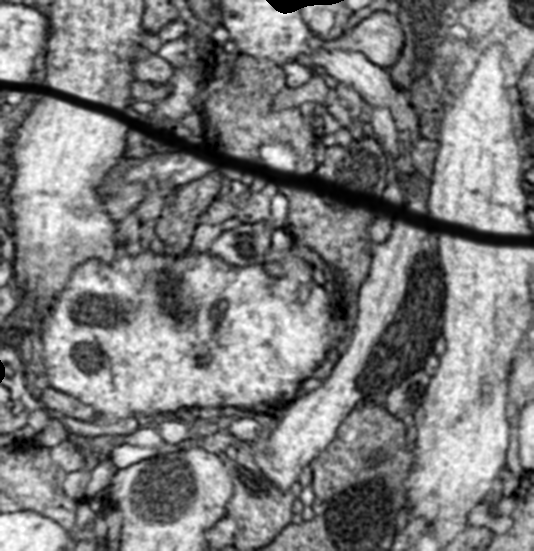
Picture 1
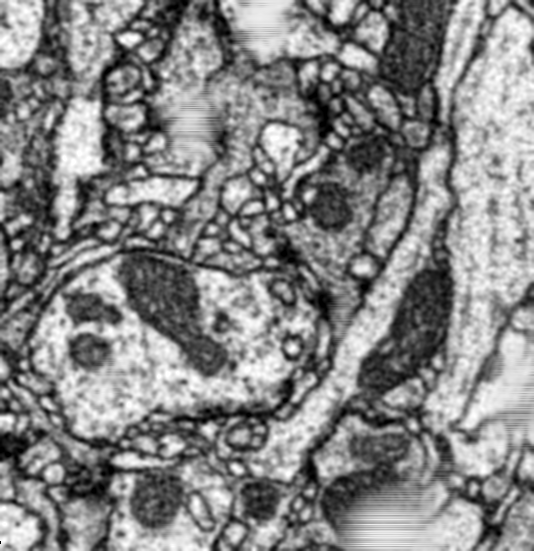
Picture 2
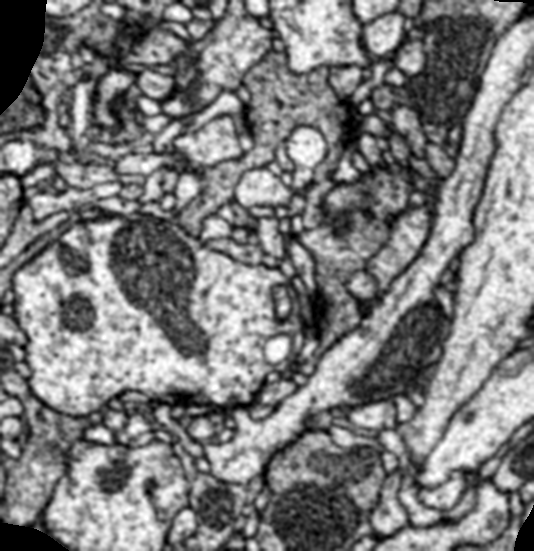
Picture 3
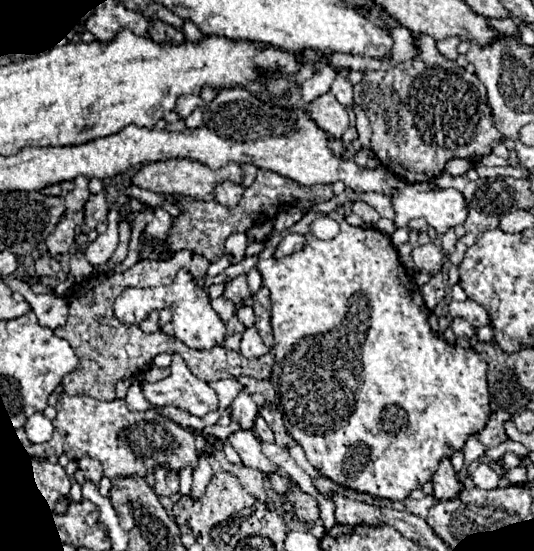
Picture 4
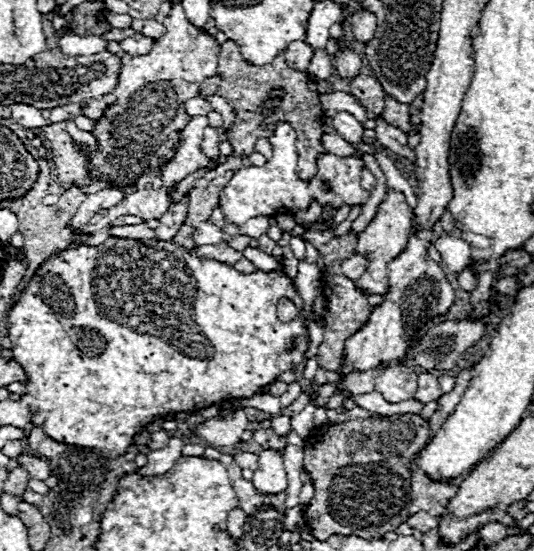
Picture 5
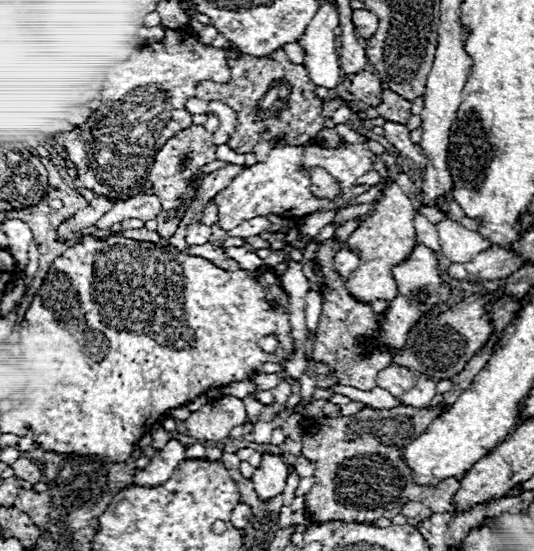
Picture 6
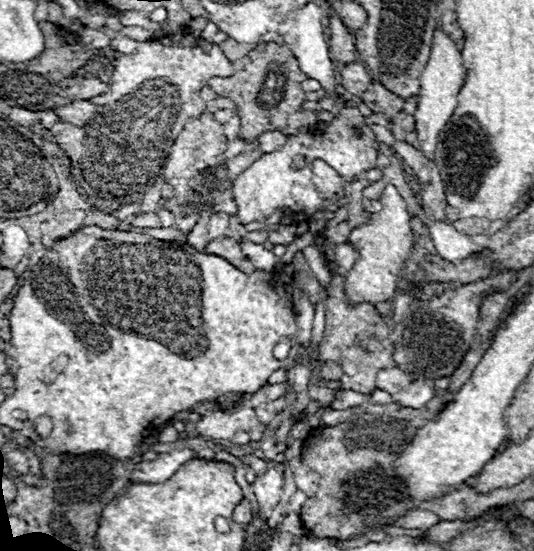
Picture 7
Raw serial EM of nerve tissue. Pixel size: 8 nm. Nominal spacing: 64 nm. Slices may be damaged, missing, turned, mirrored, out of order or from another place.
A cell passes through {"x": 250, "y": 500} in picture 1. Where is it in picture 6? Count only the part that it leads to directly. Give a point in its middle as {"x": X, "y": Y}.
{"x": 262, "y": 528}

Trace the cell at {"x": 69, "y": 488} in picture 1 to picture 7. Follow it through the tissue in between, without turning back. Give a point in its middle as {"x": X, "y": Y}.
{"x": 16, "y": 459}

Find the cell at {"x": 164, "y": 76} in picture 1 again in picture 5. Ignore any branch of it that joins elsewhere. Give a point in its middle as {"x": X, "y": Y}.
{"x": 133, "y": 45}

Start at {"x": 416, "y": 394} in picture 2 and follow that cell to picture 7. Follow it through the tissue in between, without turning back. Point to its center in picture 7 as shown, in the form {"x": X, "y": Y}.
{"x": 392, "y": 380}

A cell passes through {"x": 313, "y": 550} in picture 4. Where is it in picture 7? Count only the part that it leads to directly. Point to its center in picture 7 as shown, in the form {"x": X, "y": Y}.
{"x": 16, "y": 242}

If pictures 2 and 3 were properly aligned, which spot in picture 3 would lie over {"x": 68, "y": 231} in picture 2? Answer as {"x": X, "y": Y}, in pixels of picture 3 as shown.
{"x": 84, "y": 188}

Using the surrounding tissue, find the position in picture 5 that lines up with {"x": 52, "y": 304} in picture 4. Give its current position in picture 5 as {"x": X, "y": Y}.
{"x": 312, "y": 63}

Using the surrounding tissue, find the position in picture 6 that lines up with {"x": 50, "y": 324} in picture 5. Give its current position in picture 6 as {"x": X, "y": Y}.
{"x": 63, "y": 335}

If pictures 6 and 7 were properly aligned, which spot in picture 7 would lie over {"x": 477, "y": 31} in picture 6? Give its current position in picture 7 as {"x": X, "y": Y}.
{"x": 474, "y": 36}

